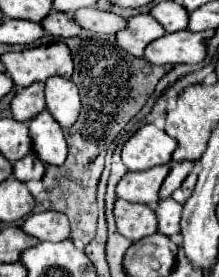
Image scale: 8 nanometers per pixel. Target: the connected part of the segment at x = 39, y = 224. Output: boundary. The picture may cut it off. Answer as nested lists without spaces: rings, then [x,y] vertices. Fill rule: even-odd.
[[[58,211],[34,213],[24,221],[22,229],[38,241],[64,241],[70,237],[70,223]]]

